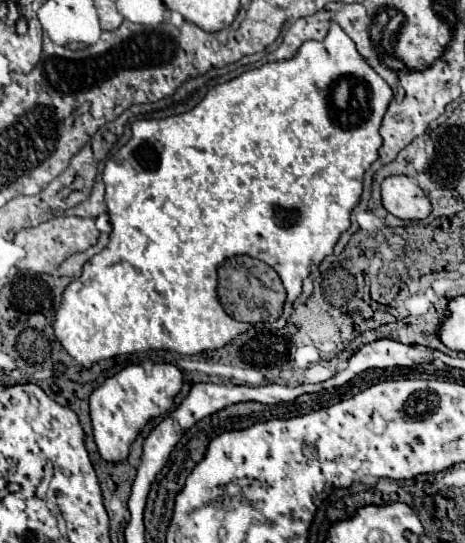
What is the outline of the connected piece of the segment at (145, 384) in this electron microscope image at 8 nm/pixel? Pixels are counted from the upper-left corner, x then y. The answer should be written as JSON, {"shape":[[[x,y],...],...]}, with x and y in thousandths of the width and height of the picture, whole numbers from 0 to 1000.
{"shape":[[[361,669],[331,672],[323,687],[314,687],[301,672],[280,672],[258,687],[249,687],[245,694],[228,698],[194,727],[194,768],[202,783],[202,808],[219,845],[232,853],[271,849],[280,820],[301,801],[310,783],[323,772],[353,764],[370,750],[387,713],[391,713],[391,687]]]}

